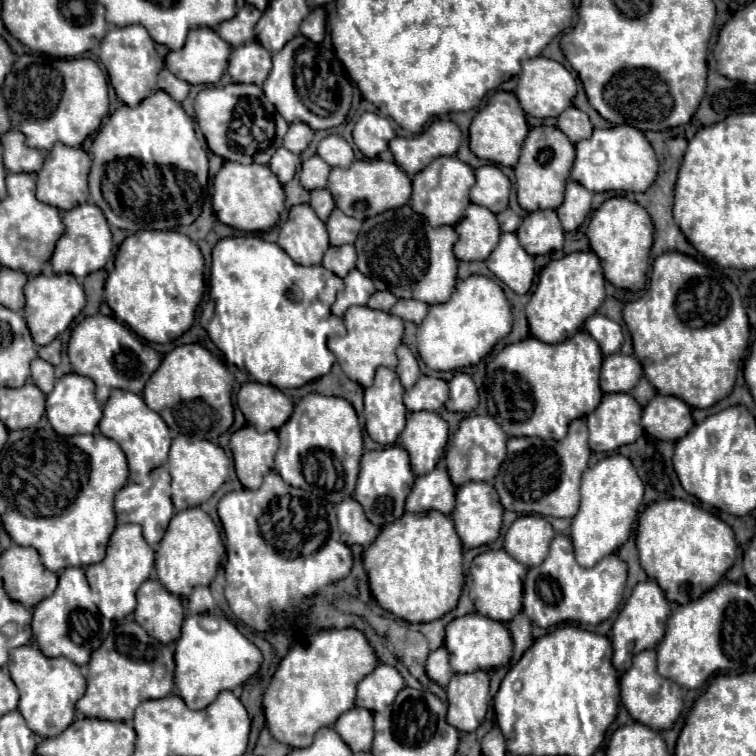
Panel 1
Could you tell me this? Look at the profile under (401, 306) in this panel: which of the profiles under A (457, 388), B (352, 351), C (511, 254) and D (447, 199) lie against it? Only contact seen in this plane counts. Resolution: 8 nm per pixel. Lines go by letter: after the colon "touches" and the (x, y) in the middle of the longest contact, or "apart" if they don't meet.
A: apart
B: touches (397, 316)
C: apart
D: apart

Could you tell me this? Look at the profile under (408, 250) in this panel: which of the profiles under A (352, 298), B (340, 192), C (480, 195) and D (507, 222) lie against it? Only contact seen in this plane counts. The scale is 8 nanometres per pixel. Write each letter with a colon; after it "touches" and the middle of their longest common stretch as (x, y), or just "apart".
A: touches (367, 277)
B: touches (385, 211)
C: apart
D: apart

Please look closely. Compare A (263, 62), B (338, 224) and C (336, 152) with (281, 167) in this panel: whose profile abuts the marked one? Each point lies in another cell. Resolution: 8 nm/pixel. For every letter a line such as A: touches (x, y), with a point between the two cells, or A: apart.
A: apart
B: apart
C: apart

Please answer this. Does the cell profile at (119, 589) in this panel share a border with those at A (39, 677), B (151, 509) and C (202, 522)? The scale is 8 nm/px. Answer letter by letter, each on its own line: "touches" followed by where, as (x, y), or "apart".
A: apart
B: touches (143, 535)
C: touches (154, 560)

